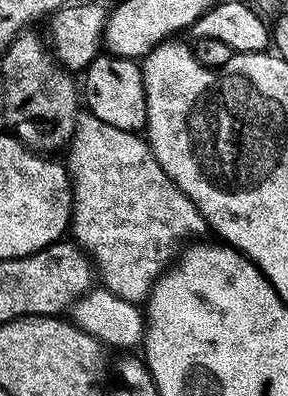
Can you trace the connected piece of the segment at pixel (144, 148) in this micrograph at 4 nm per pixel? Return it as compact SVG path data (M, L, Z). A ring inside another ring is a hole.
M90 114L79 116L75 137L69 145L69 175L71 177L70 235L93 261L103 275L102 287L127 302L142 305L156 280L167 271L173 258L178 257L185 242L198 232L207 232L209 225L194 202L165 174L161 162L153 154L151 145L138 132L126 132Z

